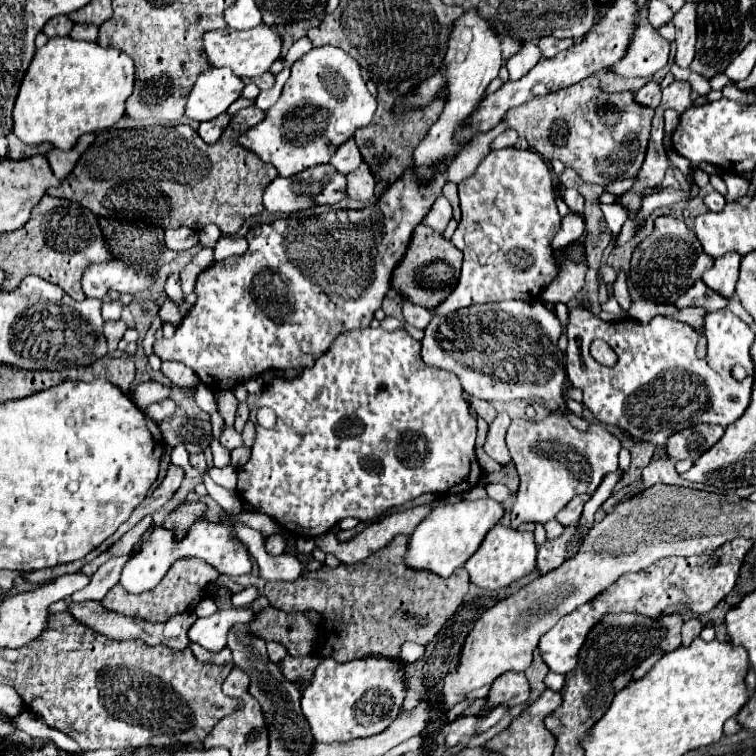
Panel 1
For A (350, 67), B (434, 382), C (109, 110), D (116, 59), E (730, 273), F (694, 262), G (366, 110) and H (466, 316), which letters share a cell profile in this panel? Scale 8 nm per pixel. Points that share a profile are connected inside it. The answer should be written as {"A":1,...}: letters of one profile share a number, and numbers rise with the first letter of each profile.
{"A":1,"B":2,"C":3,"D":3,"E":4,"F":5,"G":1,"H":6}

